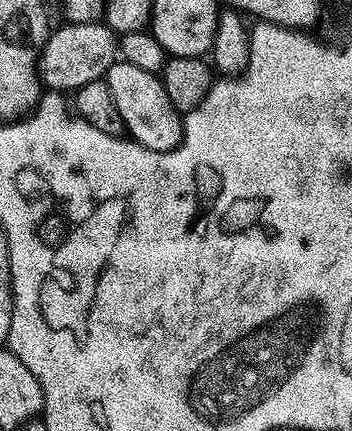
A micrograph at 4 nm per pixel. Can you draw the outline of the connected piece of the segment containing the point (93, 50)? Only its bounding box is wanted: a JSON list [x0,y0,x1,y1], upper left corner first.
[37,21,117,92]

